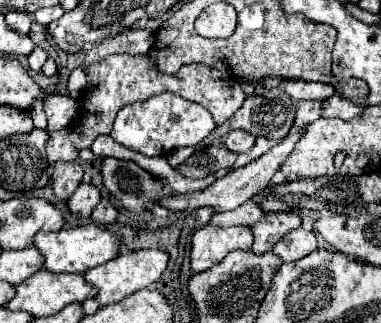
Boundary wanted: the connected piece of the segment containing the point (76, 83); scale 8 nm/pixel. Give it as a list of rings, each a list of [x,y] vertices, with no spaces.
[[[73,69],[71,77],[69,77],[69,83],[71,83],[71,95],[81,95],[81,91],[85,89],[85,71],[83,69]]]

